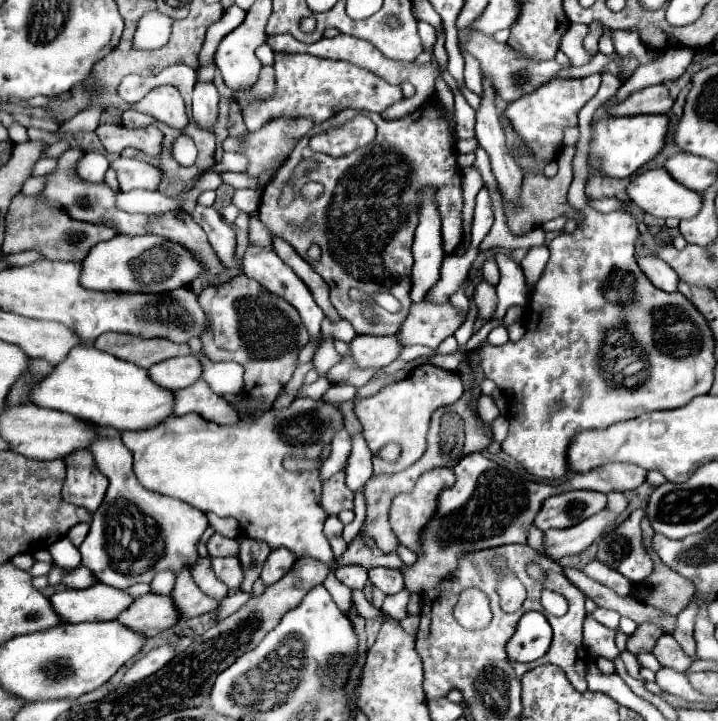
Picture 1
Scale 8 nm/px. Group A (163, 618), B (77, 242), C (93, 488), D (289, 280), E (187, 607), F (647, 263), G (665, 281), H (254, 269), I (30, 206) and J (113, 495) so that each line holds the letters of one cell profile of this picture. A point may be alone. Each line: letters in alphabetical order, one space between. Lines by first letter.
A
B I
C
D H
E
F G
J

